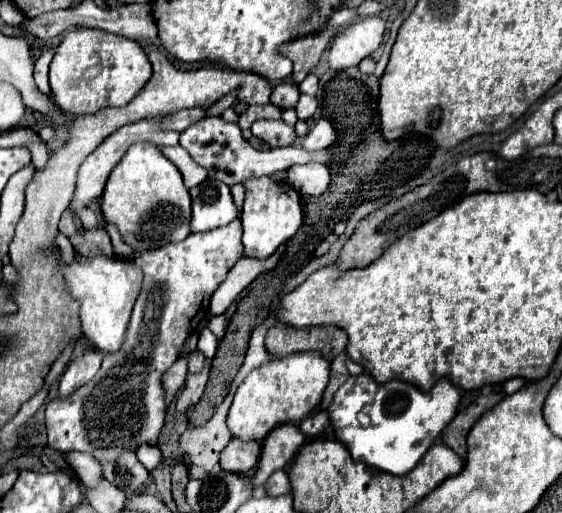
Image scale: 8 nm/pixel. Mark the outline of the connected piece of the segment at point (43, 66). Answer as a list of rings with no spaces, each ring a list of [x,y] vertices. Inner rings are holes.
[[[47,48],[47,50],[39,56],[39,60],[35,62],[35,84],[37,84],[37,88],[39,88],[43,94],[47,94],[47,96],[51,94],[51,92],[49,92],[47,74],[49,74],[49,64],[51,64],[53,54],[55,54],[55,50],[53,50],[53,48]]]

